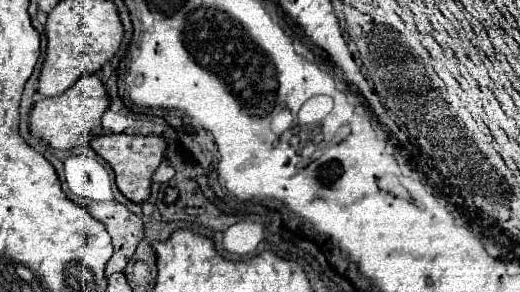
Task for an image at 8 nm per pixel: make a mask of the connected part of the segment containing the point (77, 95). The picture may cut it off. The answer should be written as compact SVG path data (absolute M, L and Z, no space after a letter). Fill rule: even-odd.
M92 73L88 77L78 79L62 95L38 101L30 115L30 131L36 137L46 139L54 149L72 149L82 135L88 135L90 131L100 127L102 115L108 109L108 105L110 105L110 101L106 95L106 87L100 81L98 73Z

